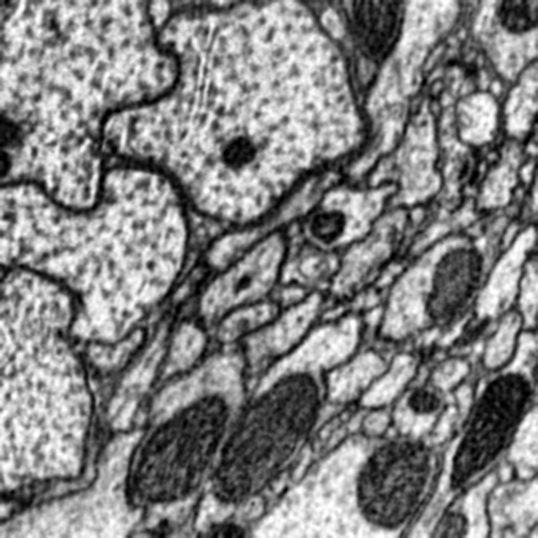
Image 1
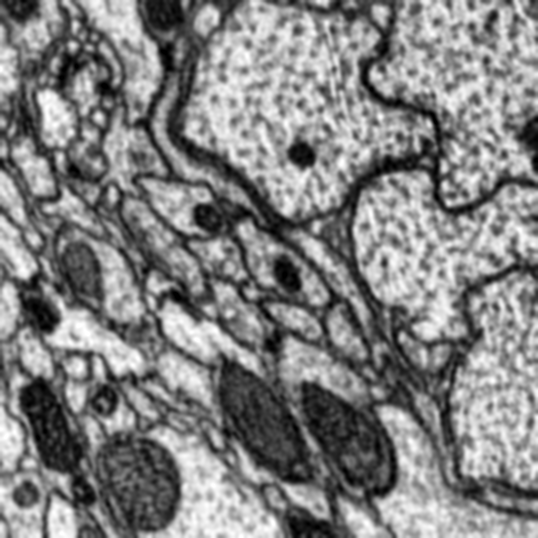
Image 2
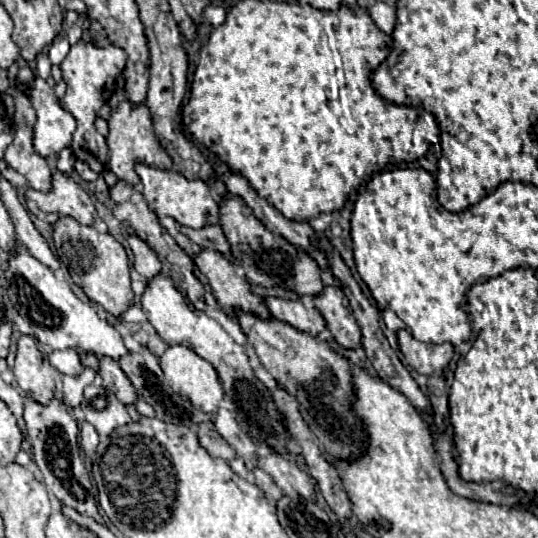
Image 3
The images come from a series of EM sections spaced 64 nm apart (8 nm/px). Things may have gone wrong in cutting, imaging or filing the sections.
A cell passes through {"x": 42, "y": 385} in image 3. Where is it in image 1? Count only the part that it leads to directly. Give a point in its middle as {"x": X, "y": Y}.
{"x": 500, "y": 346}

